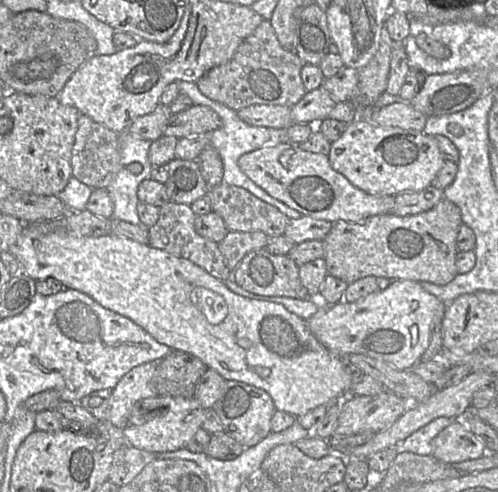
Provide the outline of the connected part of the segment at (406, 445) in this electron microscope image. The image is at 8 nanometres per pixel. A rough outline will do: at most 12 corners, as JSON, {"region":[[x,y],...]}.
{"region":[[438,417],[394,446],[397,453],[432,455],[432,441],[454,421]]}

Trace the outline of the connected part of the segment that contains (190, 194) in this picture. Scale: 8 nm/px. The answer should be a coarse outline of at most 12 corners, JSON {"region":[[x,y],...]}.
{"region":[[195,160],[166,164],[170,202],[191,205],[209,187]]}

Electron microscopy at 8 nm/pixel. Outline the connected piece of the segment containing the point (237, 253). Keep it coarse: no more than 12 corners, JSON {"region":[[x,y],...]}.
{"region":[[229,231],[218,248],[233,271],[251,251],[265,248],[263,232]]}

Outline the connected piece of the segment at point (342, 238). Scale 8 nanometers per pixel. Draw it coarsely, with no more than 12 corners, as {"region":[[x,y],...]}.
{"region":[[460,209],[332,223],[327,275],[446,285]]}

